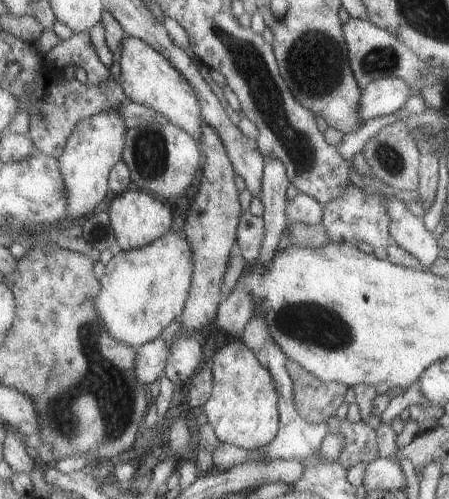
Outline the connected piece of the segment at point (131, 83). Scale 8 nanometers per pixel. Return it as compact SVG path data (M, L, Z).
M123 35L117 51L120 55L118 82L125 97L131 102L143 104L143 107L157 111L167 122L179 127L181 131L185 131L198 141L202 124L199 117L199 102L183 76L171 67L169 61L159 55L158 51L139 38Z

